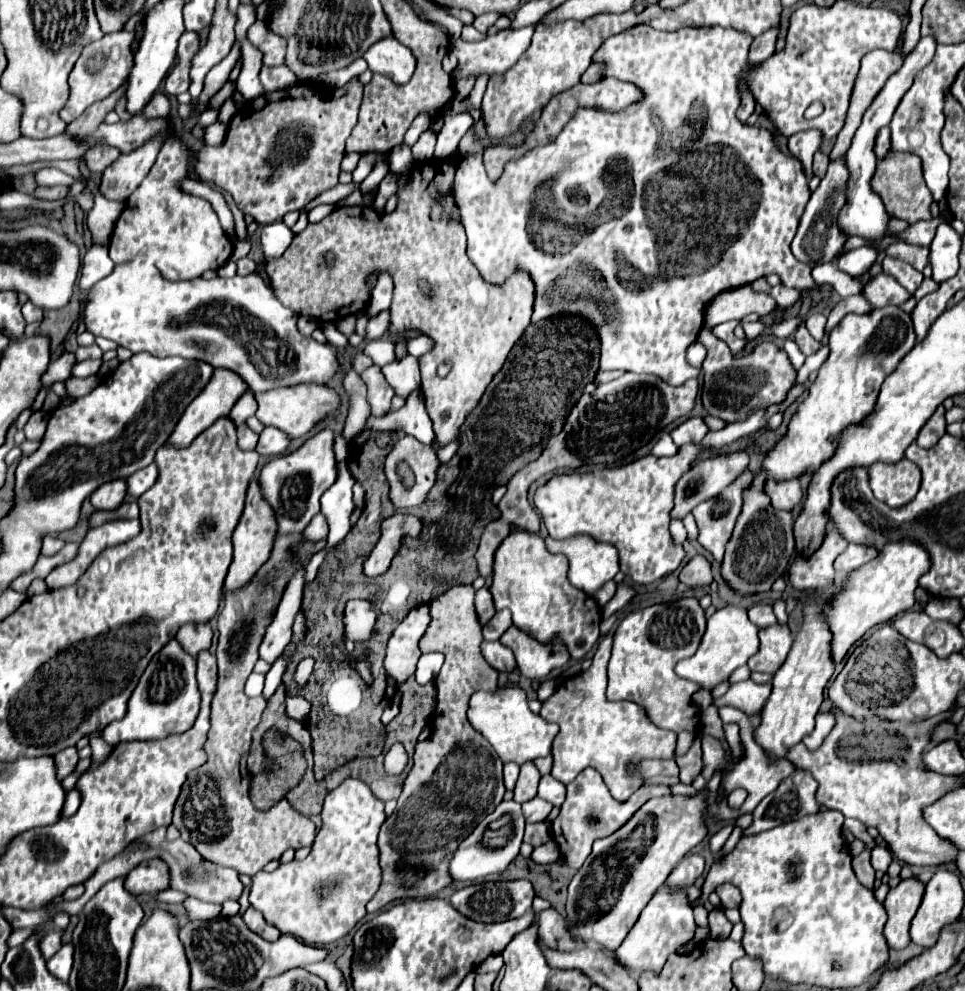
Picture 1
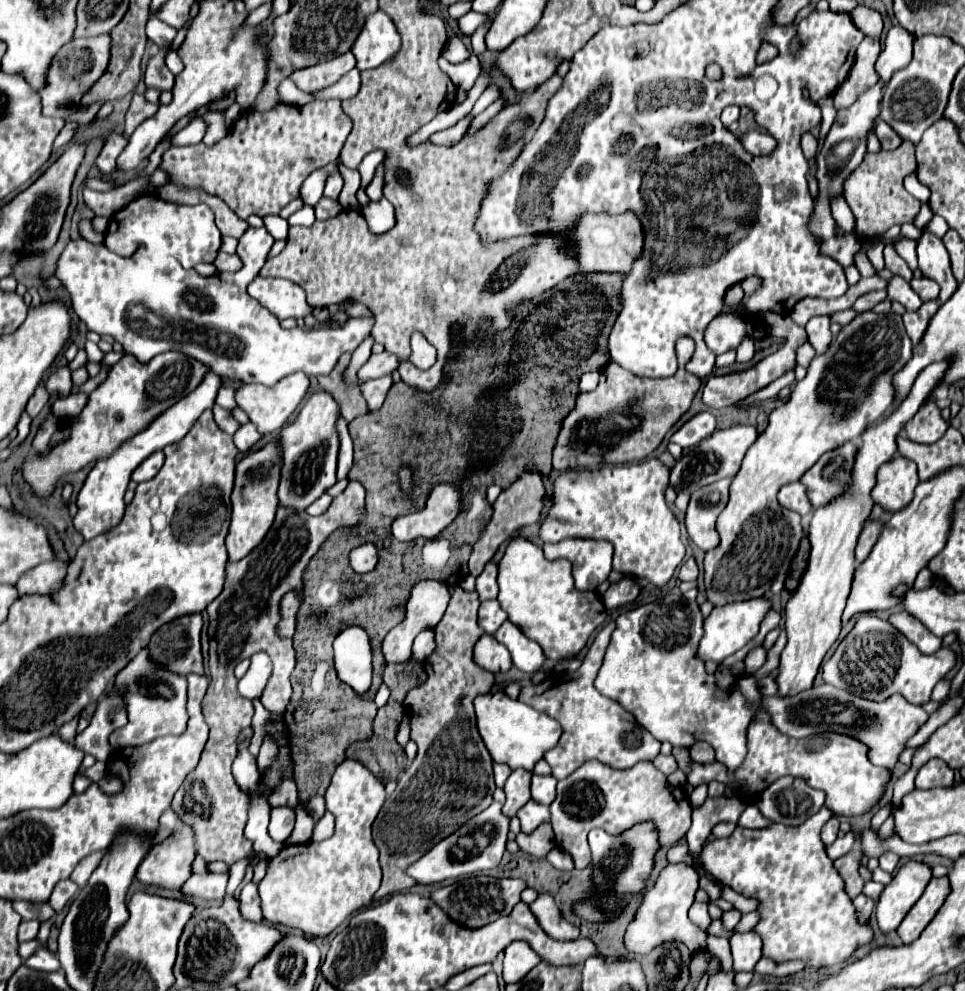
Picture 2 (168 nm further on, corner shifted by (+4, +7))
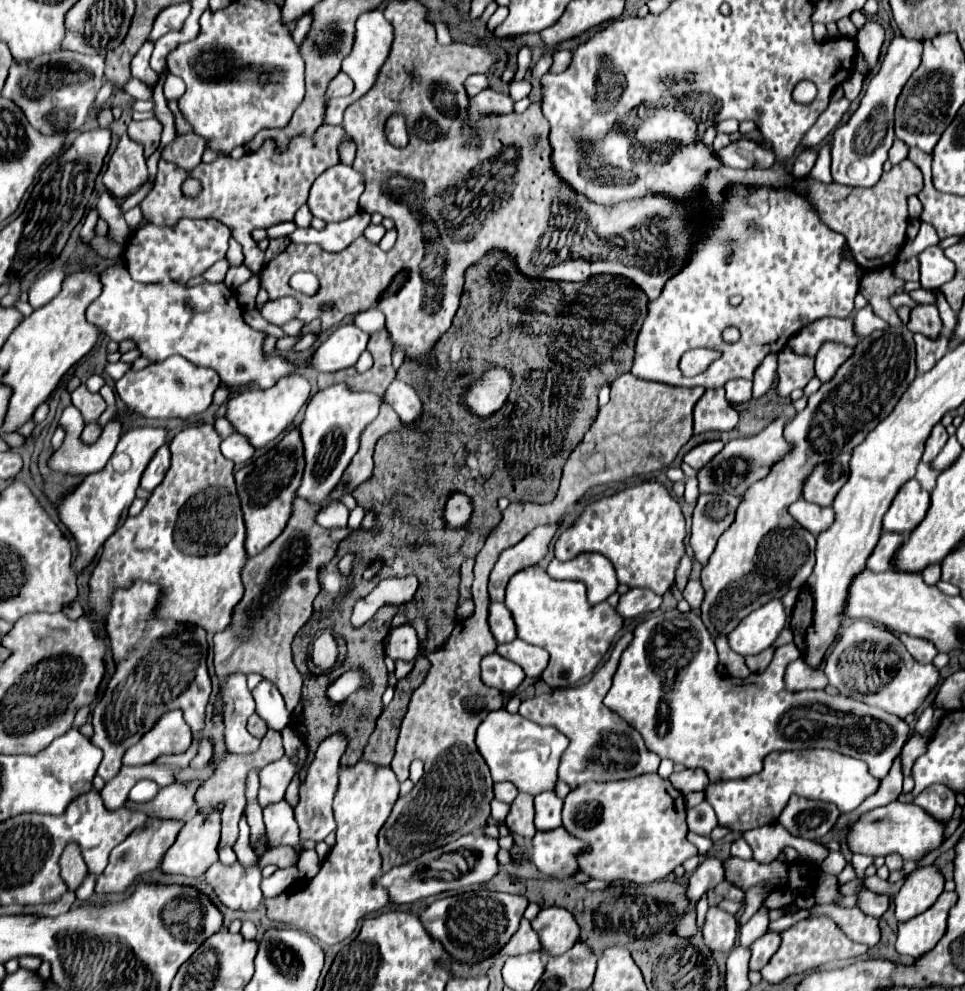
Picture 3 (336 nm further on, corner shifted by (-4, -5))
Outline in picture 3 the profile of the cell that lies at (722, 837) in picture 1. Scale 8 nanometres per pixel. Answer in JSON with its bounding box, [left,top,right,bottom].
[732,837,752,859]

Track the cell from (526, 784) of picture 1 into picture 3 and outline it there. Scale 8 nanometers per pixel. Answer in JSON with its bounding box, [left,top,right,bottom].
[506,793,536,839]

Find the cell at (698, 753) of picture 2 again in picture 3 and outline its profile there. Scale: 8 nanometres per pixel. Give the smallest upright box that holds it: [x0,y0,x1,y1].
[670,769,708,795]

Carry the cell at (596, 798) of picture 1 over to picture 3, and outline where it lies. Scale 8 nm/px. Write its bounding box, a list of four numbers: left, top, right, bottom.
[562,773,698,883]

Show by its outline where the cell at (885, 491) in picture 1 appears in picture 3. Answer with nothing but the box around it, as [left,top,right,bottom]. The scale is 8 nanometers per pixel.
[884,479,930,535]

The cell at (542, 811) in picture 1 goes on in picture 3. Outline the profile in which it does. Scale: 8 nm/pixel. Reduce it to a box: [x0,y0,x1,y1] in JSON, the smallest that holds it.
[530,827,586,877]

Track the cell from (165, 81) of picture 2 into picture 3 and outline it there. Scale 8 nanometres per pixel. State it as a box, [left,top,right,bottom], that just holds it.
[132,41,160,85]

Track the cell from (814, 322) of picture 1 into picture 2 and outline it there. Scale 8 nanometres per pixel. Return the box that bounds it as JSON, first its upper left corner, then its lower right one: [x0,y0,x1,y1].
[806,317,832,355]

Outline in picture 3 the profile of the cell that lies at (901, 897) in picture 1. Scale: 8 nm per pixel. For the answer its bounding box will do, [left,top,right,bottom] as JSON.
[894,867,944,923]

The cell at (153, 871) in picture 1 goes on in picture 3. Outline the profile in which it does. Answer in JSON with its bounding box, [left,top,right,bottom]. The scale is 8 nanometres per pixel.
[162,811,220,879]

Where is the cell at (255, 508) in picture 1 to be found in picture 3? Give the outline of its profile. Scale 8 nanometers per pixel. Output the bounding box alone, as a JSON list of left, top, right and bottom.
[236,429,304,559]

